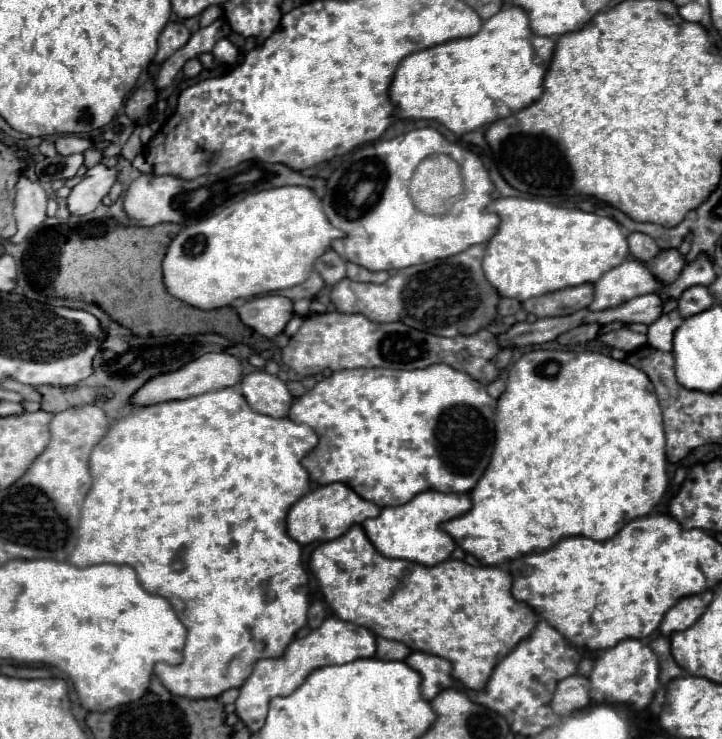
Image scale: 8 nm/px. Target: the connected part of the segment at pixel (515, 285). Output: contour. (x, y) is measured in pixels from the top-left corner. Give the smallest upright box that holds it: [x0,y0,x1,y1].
[483,197,629,301]

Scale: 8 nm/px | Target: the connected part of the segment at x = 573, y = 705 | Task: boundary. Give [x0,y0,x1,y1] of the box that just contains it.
[551,675,589,715]

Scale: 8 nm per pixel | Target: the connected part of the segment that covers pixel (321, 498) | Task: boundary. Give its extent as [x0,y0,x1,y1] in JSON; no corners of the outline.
[287,483,381,545]

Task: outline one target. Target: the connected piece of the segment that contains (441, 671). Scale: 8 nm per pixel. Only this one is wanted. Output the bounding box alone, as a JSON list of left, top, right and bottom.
[407,651,455,701]

